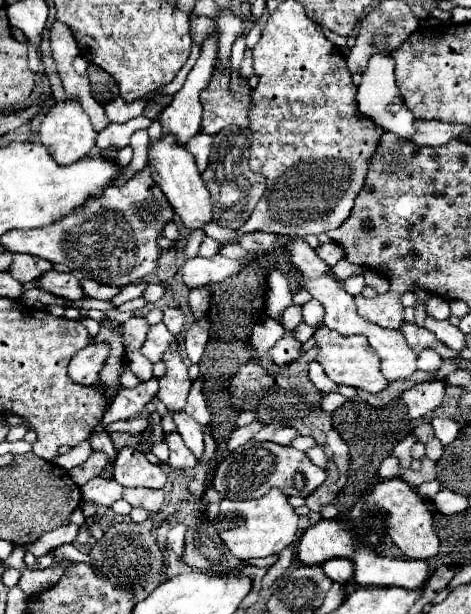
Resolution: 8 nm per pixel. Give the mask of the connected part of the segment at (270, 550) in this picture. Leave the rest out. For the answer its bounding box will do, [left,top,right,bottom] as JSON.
[214,489,298,559]

